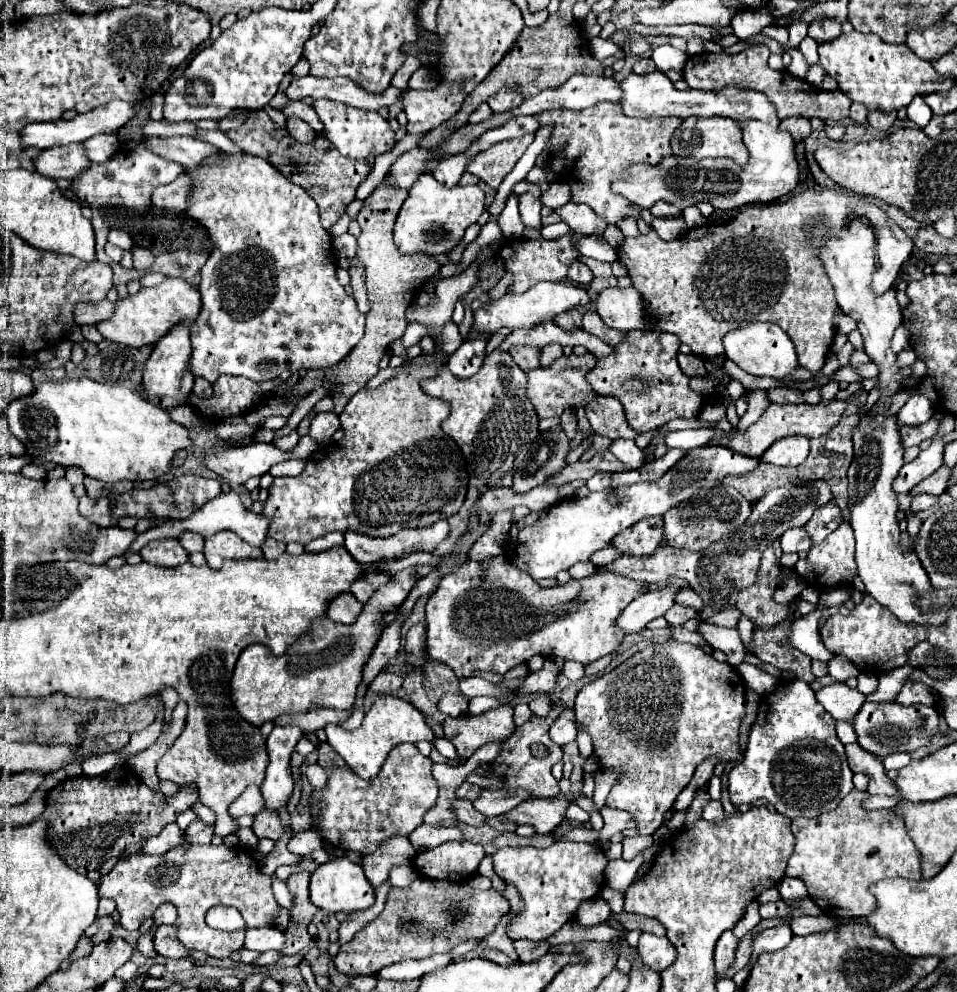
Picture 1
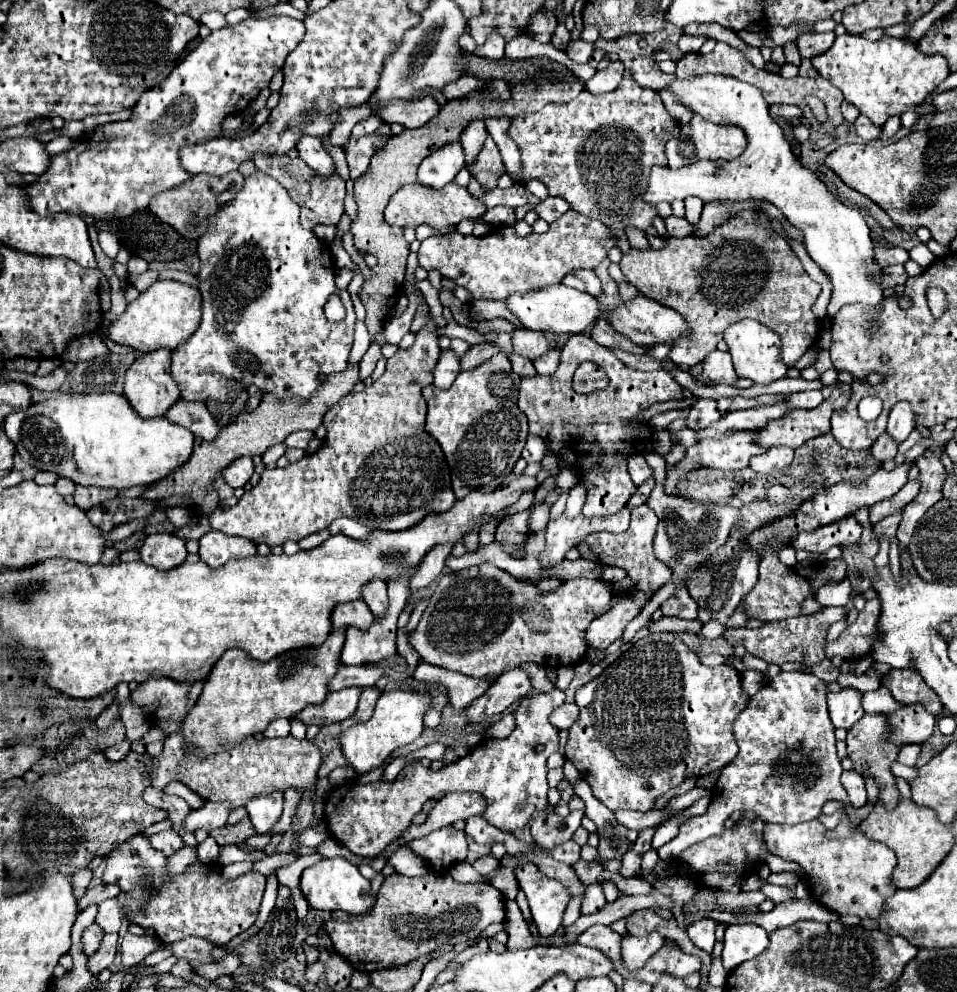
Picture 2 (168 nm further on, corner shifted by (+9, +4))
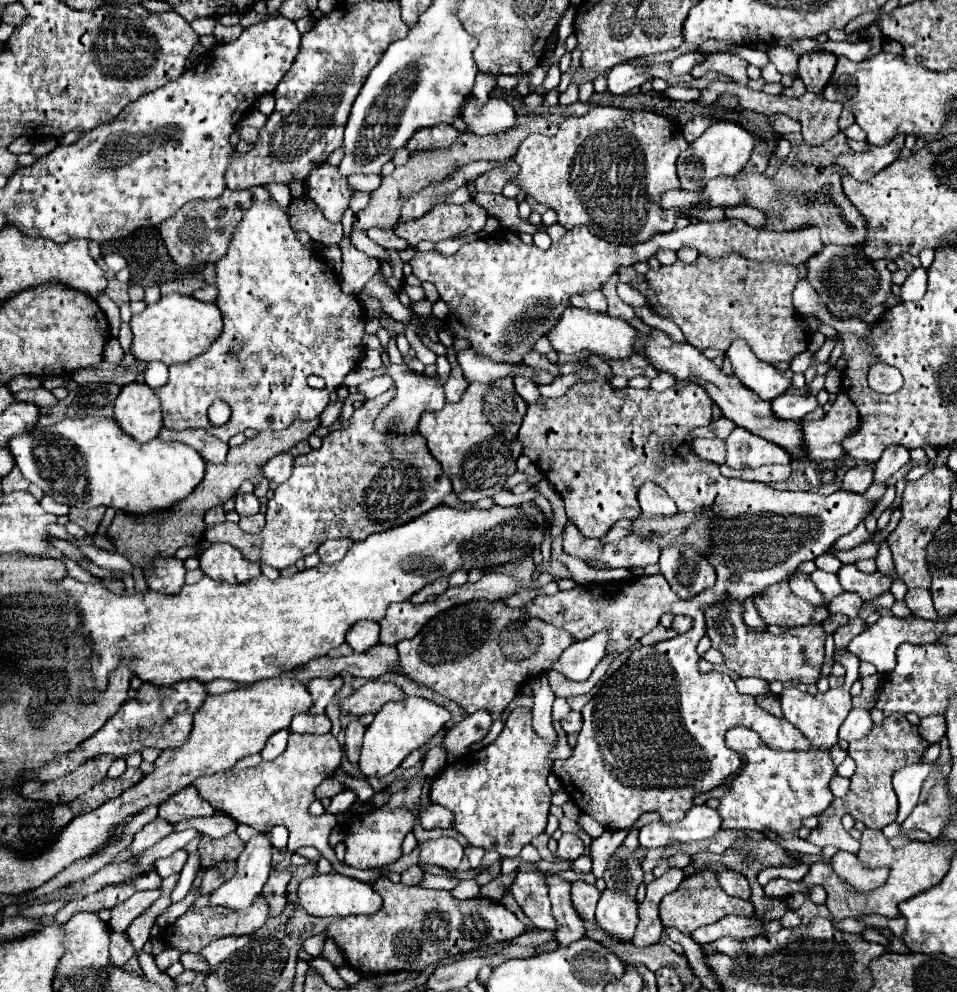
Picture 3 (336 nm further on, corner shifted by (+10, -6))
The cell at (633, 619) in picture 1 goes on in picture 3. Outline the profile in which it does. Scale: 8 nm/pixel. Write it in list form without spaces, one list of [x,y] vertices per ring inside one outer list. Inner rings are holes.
[[[597,632],[587,640],[571,644],[563,656],[555,662],[555,670],[563,676],[583,682],[591,676],[595,666],[603,660],[609,646],[609,632]]]

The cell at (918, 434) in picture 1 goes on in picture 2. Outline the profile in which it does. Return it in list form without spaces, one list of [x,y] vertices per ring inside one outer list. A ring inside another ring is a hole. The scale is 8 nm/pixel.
[[[882,434],[882,436],[872,444],[872,448],[870,448],[872,456],[874,456],[878,462],[886,462],[886,460],[894,458],[894,456],[896,456],[896,450],[898,450],[898,446],[896,446],[896,442],[894,442],[892,438],[888,438],[888,434]]]

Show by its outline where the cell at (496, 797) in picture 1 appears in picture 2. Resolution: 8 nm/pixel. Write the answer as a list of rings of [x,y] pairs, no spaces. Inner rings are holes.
[[[472,792],[446,794],[436,802],[432,812],[428,814],[428,820],[422,826],[410,826],[396,842],[404,846],[404,842],[410,842],[412,838],[420,838],[424,834],[430,834],[432,830],[450,826],[456,820],[480,816],[482,810],[484,810],[484,798],[480,794],[472,794]]]

